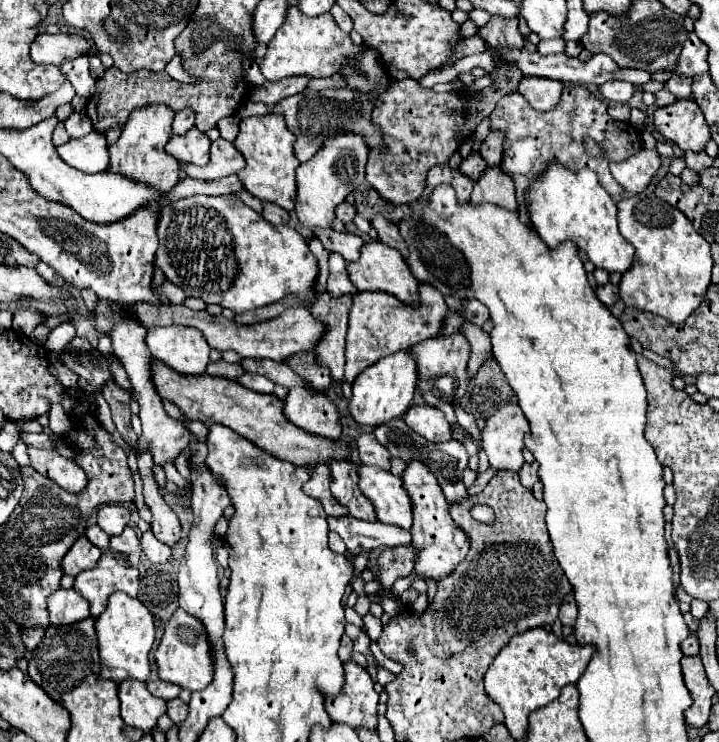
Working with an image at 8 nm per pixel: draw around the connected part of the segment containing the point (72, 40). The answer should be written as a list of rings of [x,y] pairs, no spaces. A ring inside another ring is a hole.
[[[39,34],[31,44],[31,58],[37,64],[61,66],[65,60],[87,56],[91,48],[91,40],[81,34]]]

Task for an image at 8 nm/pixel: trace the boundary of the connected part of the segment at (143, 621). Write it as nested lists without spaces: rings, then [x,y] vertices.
[[[115,592],[109,598],[109,604],[101,616],[97,616],[97,640],[101,654],[101,676],[123,682],[127,678],[135,678],[145,682],[151,674],[149,652],[155,640],[155,624],[153,616],[145,604],[137,598],[131,598],[123,592]]]

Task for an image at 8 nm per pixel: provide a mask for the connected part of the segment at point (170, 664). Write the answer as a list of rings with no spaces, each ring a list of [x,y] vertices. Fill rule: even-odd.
[[[177,608],[171,620],[165,626],[165,634],[161,638],[161,644],[155,652],[157,668],[159,668],[159,678],[179,684],[181,688],[189,690],[203,690],[211,684],[213,672],[215,672],[215,662],[213,662],[213,646],[209,642],[209,636],[205,632],[205,626],[199,618],[183,612],[183,608]]]

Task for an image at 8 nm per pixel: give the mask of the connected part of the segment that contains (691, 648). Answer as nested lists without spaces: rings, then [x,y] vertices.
[[[689,634],[683,642],[681,642],[681,650],[685,656],[697,656],[699,654],[699,642],[693,634]]]

